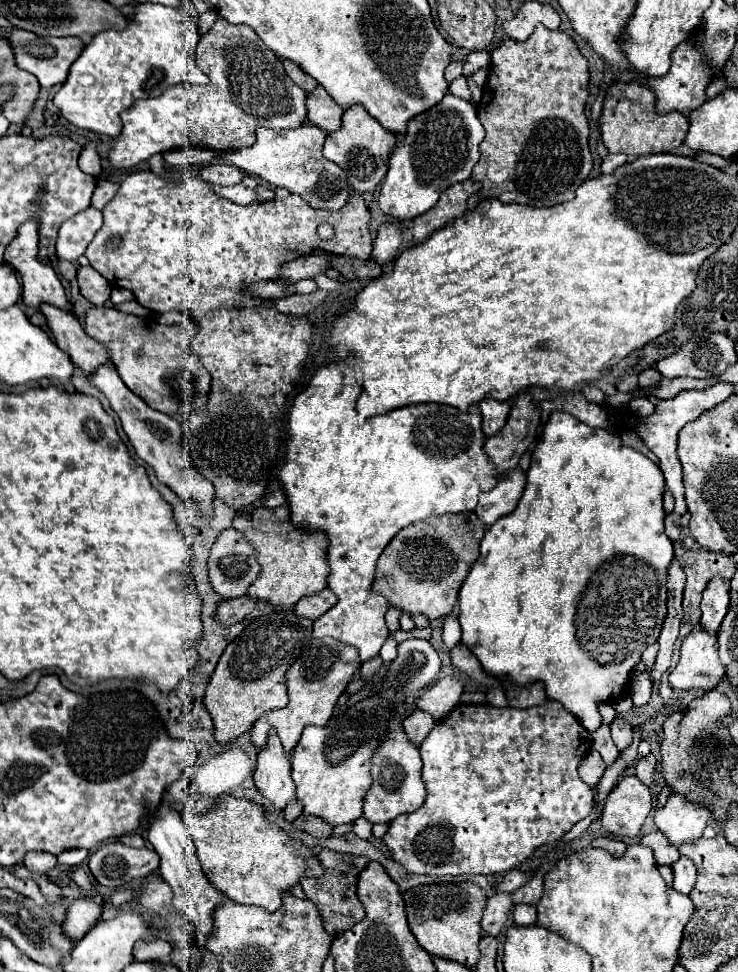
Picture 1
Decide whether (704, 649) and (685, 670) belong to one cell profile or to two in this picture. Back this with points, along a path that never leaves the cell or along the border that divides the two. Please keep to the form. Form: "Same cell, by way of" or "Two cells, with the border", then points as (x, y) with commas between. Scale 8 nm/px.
Same cell, by way of (697, 661)

